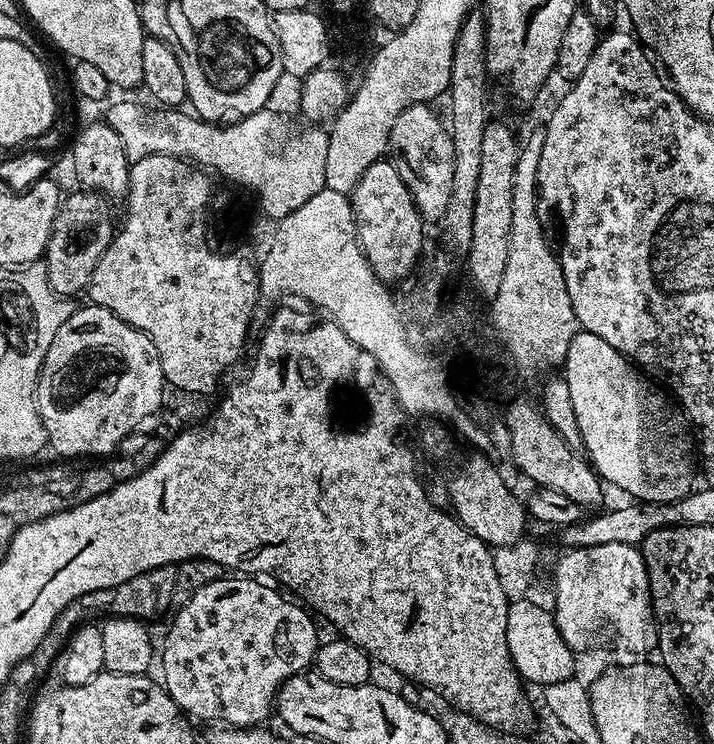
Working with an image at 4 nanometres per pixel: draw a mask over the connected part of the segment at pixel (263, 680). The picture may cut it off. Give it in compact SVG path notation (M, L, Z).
M236 578L236 579L240 580L212 580L209 582L209 584L202 585L201 588L198 589L197 592L194 593L193 596L190 597L189 600L186 601L185 604L181 606L180 613L178 613L177 616L173 618L172 625L170 625L168 628L168 637L166 637L164 640L164 653L162 653L161 656L159 653L158 656L158 668L160 664L161 670L164 671L164 680L162 679L162 687L164 691L170 694L170 698L175 704L178 705L180 711L187 714L189 717L195 718L195 716L197 716L197 718L200 720L216 720L212 722L219 722L221 725L224 726L260 726L265 723L264 719L266 719L268 715L270 717L273 715L274 701L276 699L276 694L277 692L280 691L281 686L284 684L284 681L288 680L292 676L301 675L301 673L303 673L305 669L307 669L304 667L306 667L307 664L309 667L309 665L311 665L313 661L315 661L316 649L318 647L318 639L316 640L316 624L314 621L311 620L311 618L313 619L313 617L310 615L309 609L307 607L301 606L299 603L297 603L295 599L292 599L293 601L287 600L287 598L283 596L283 594L285 595L283 591L280 591L281 593L275 592L275 590L272 589L270 585L263 584L263 582L260 581L263 579L260 578Z

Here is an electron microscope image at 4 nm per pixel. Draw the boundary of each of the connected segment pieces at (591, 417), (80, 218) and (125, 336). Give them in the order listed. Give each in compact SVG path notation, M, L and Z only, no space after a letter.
M580 330L570 342L568 356L562 365L562 375L569 384L574 415L584 443L583 451L601 481L629 492L632 495L629 497L637 501L654 504L671 504L693 491L692 456L688 451L691 448L693 451L694 440L689 425L681 409L641 369L626 362L622 353L614 350L610 342L602 342L598 334Z
M79 190L80 192L72 192L63 197L60 201L60 209L54 218L54 226L52 233L48 239L48 245L42 257L42 263L46 270L46 278L50 282L50 286L55 290L57 296L65 298L76 298L76 295L83 293L87 289L90 278L94 274L94 266L98 266L98 262L102 258L102 254L110 246L114 235L114 224L112 228L112 212L109 201L101 196L99 192L91 190Z
M88 302L85 308L77 307L70 318L66 318L66 322L62 322L62 326L58 330L58 334L54 334L54 342L50 342L50 350L46 350L46 358L42 362L42 370L40 377L36 383L36 405L38 406L38 414L42 426L48 435L47 447L53 448L60 458L84 458L80 456L108 456L111 457L116 447L143 422L147 416L152 416L156 411L161 411L162 402L162 384L164 383L164 371L160 365L158 358L158 350L154 346L154 342L142 330L138 330L132 324L127 324L122 318L118 318L110 310L106 310L102 306Z

